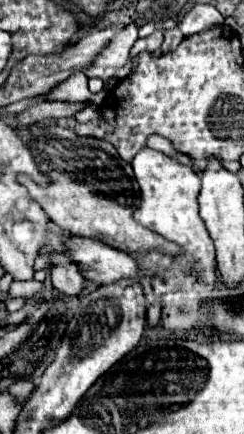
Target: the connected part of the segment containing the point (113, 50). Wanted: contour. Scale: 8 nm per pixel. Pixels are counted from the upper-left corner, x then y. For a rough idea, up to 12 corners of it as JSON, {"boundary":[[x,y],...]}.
{"boundary":[[135,23],[120,31],[98,53],[94,65],[84,69],[88,77],[108,81],[126,65],[138,39]]}

